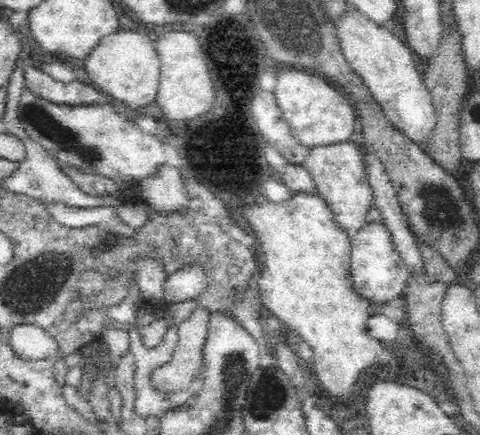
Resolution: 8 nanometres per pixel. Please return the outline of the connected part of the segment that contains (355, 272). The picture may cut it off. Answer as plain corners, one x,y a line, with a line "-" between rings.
379,222
363,224
357,236
351,240
351,262
349,262
349,276
351,276
351,290
353,296
359,296
361,300
367,300
369,306
373,304
385,304
393,298
403,296
403,288
407,284
409,266
399,256
399,252
393,248
389,234
385,232
385,226

